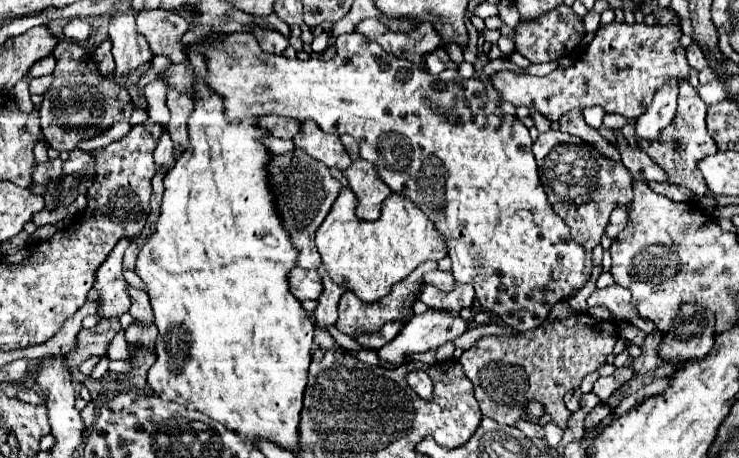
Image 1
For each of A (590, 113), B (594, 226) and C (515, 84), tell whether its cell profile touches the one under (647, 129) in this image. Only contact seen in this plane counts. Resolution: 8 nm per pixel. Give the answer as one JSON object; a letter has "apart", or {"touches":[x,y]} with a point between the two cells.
{"A":"apart","B":"apart","C":{"touches":[656,91]}}

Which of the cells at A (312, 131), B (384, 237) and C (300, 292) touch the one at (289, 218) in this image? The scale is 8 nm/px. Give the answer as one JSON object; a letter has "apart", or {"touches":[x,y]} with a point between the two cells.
{"A":{"touches":[312,156]},"B":{"touches":[322,223]},"C":{"touches":[306,268]}}

